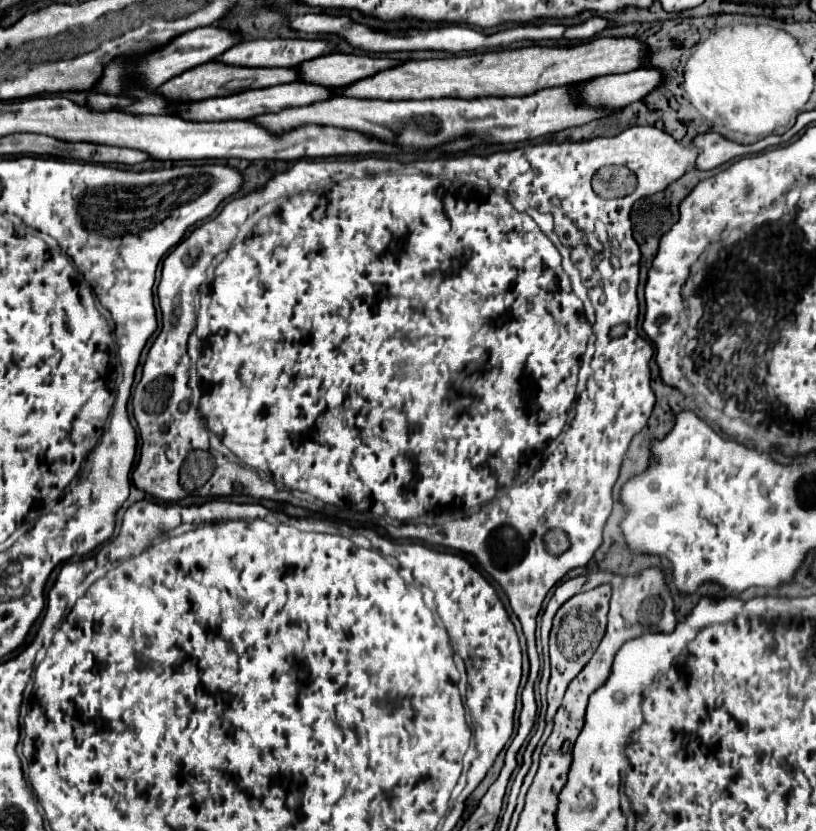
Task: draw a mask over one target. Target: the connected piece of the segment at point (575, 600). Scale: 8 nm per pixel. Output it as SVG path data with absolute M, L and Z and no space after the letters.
M602 584L588 592L576 594L570 600L566 600L554 616L554 624L550 630L550 670L552 674L550 674L550 684L547 690L546 724L552 724L552 718L562 704L562 696L568 688L568 682L572 682L572 678L586 666L586 662L592 658L594 650L598 648L606 632L606 614L608 614L610 594L612 594L610 584Z

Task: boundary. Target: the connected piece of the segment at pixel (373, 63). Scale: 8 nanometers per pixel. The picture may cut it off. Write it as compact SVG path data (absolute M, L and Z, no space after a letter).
M324 54L310 62L300 62L296 70L302 70L302 82L336 88L348 86L360 78L376 74L378 70L392 68L400 62L376 56L356 56L356 54Z

